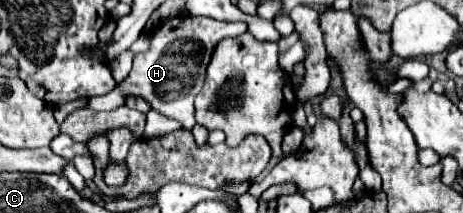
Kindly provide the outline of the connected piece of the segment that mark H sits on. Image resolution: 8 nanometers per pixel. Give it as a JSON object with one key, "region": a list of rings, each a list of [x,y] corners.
{"region":[[[180,16],[166,20],[154,34],[152,46],[146,54],[136,54],[134,66],[128,78],[122,82],[122,90],[89,99],[87,108],[95,111],[111,111],[124,104],[124,94],[144,98],[154,110],[182,124],[184,130],[192,130],[194,120],[194,98],[202,90],[206,78],[206,66],[210,62],[216,42],[222,38],[234,38],[248,32],[246,22],[218,22],[202,16]]]}

